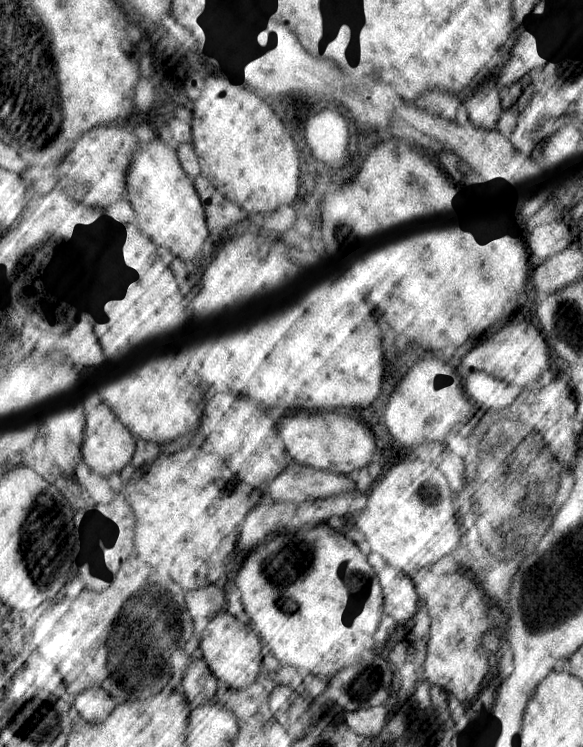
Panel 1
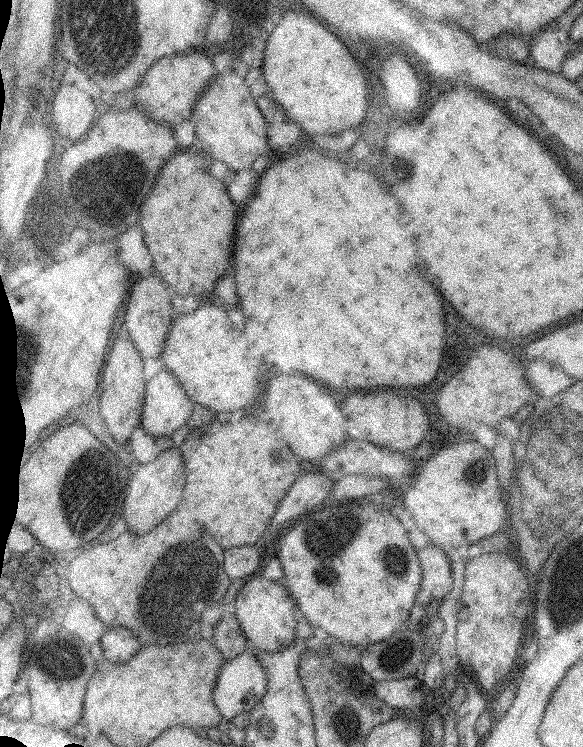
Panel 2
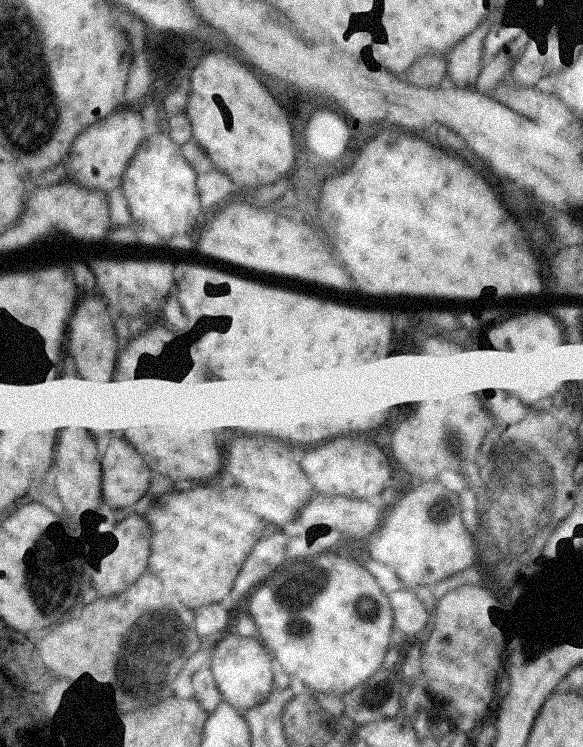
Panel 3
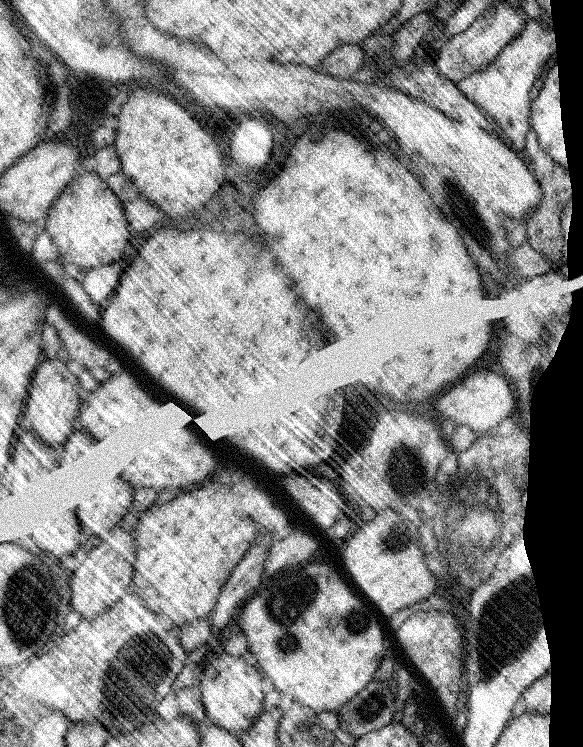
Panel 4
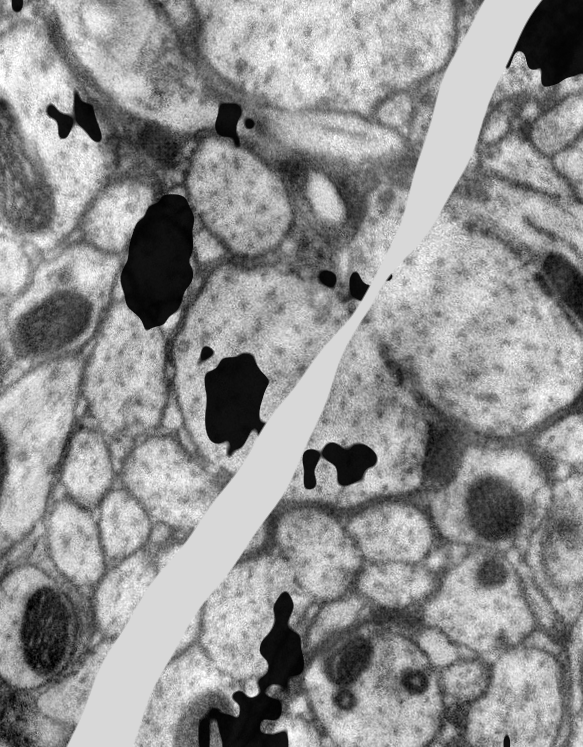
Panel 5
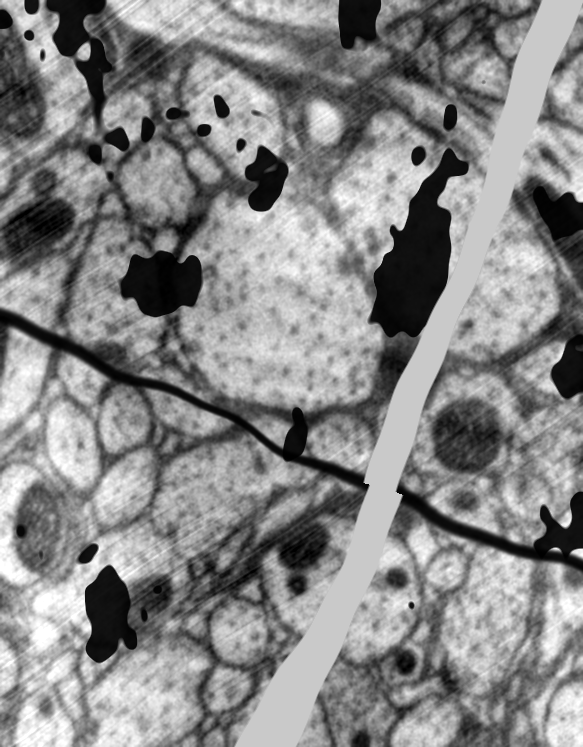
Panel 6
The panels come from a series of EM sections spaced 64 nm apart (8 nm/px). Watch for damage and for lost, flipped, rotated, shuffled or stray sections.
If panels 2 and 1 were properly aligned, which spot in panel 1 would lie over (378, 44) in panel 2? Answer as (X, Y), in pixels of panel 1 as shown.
(306, 105)

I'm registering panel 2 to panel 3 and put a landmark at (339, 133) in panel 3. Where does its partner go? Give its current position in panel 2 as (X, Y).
(415, 89)

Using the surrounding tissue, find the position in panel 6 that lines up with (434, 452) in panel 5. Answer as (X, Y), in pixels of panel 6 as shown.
(385, 366)

